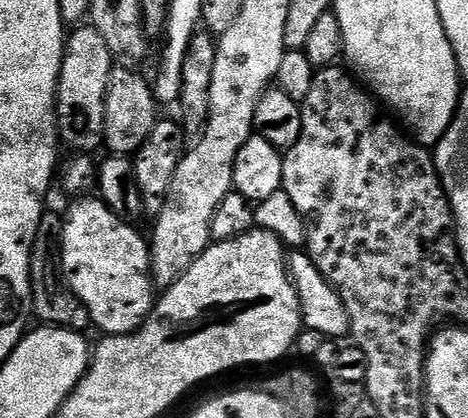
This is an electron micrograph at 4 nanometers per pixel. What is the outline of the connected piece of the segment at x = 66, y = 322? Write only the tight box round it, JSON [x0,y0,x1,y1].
[29,209,91,333]

